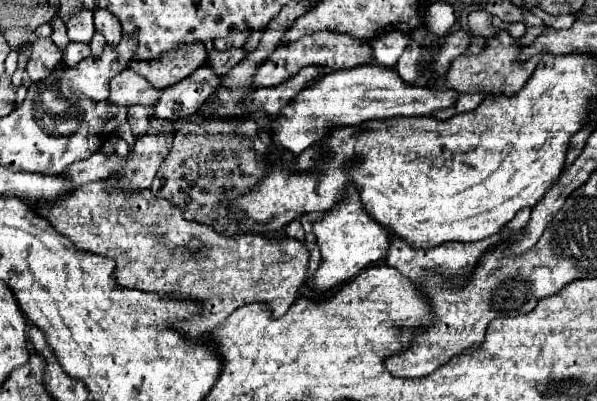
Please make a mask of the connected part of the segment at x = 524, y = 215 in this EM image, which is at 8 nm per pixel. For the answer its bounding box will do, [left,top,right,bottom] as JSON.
[508,209,532,231]

